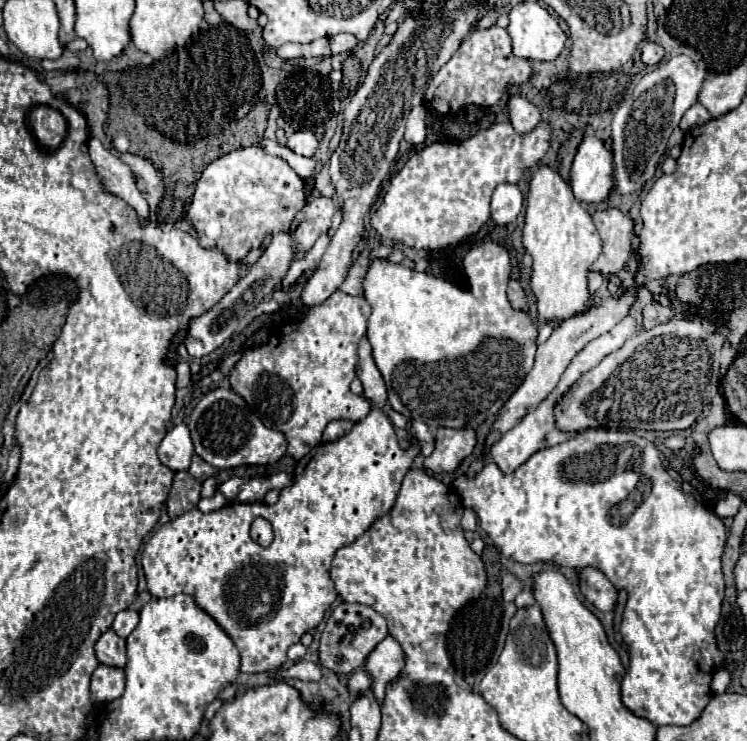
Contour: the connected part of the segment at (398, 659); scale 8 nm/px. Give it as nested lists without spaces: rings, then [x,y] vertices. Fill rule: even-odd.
[[[388,635],[382,643],[378,643],[378,647],[370,653],[368,659],[368,671],[374,677],[372,683],[372,691],[374,695],[378,695],[378,701],[382,701],[386,683],[392,681],[404,667],[404,651],[400,647],[400,643]]]

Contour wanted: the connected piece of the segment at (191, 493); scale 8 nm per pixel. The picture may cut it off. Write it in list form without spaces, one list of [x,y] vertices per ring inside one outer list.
[[[188,471],[174,473],[172,489],[166,499],[166,509],[168,509],[170,519],[176,519],[184,515],[186,511],[190,511],[192,507],[196,507],[200,499],[200,489],[202,489],[202,483],[194,479]]]

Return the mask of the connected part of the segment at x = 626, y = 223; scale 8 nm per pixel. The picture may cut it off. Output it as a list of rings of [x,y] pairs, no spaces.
[[[618,209],[596,211],[592,215],[600,237],[604,239],[602,253],[592,265],[592,271],[604,275],[618,273],[632,255],[632,237],[634,237],[634,219]]]

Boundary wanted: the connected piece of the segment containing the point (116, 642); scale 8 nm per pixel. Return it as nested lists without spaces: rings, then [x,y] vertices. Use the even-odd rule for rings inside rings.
[[[106,631],[96,643],[96,657],[102,665],[122,669],[126,665],[126,645],[124,639],[114,635],[114,631]]]

